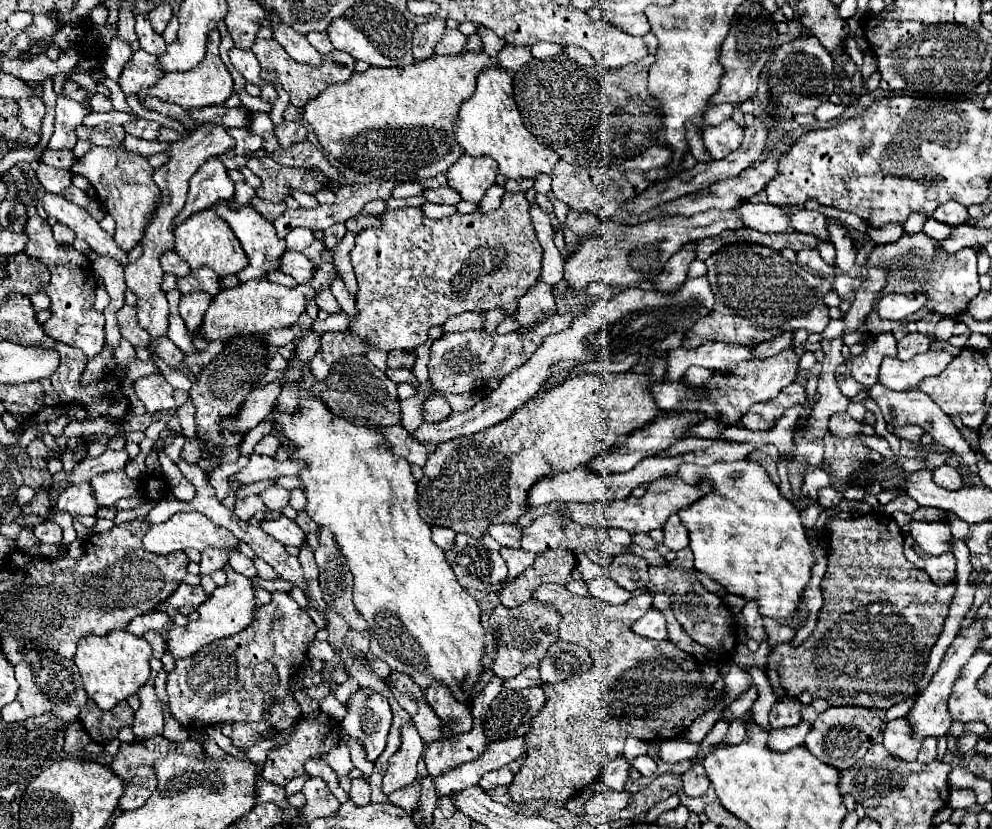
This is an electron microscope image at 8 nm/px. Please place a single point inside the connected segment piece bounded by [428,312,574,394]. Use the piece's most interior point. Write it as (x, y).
(460, 362)

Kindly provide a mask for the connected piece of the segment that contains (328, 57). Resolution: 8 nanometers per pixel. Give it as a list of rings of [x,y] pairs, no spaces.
[[[257,38],[251,48],[252,52],[258,59],[261,67],[261,78],[268,84],[282,84],[282,88],[288,92],[290,102],[298,108],[302,108],[308,100],[316,98],[322,90],[326,90],[330,84],[336,82],[348,82],[354,74],[354,58],[342,50],[332,50],[328,54],[322,54],[322,64],[312,66],[312,64],[302,64],[290,58],[284,48],[273,38],[270,40]]]

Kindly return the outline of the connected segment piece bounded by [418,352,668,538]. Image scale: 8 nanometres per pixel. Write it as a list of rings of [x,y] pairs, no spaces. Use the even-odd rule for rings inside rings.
[[[668,352],[640,356],[638,362],[646,362],[648,372],[638,374],[632,368],[628,372],[614,374],[580,374],[566,380],[562,386],[546,392],[542,400],[524,404],[510,418],[498,422],[496,426],[490,426],[476,434],[440,442],[436,446],[436,452],[428,456],[428,462],[424,466],[424,478],[418,482],[418,500],[422,506],[420,516],[432,526],[448,526],[454,532],[470,532],[476,538],[486,534],[486,528],[490,524],[516,522],[528,510],[526,494],[536,480],[552,474],[554,468],[558,472],[564,472],[590,462],[598,452],[602,452],[604,448],[612,448],[622,436],[628,436],[634,430],[648,426],[660,414],[660,408],[652,398],[650,386],[652,382],[666,380]]]

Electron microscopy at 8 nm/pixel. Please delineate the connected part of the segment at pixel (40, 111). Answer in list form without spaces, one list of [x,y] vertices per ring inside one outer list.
[[[40,96],[22,98],[16,104],[18,104],[18,122],[24,128],[40,134],[40,126],[42,126],[42,118],[44,118],[44,104],[42,104]]]

